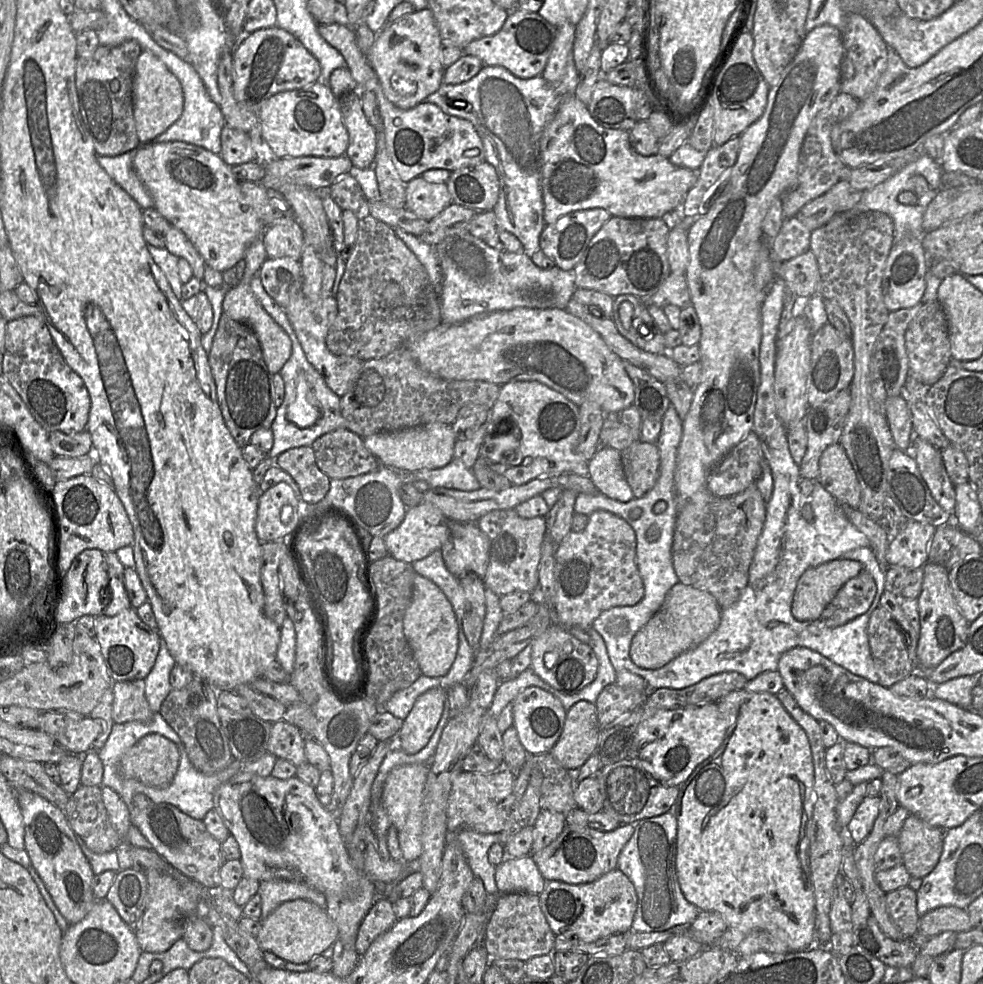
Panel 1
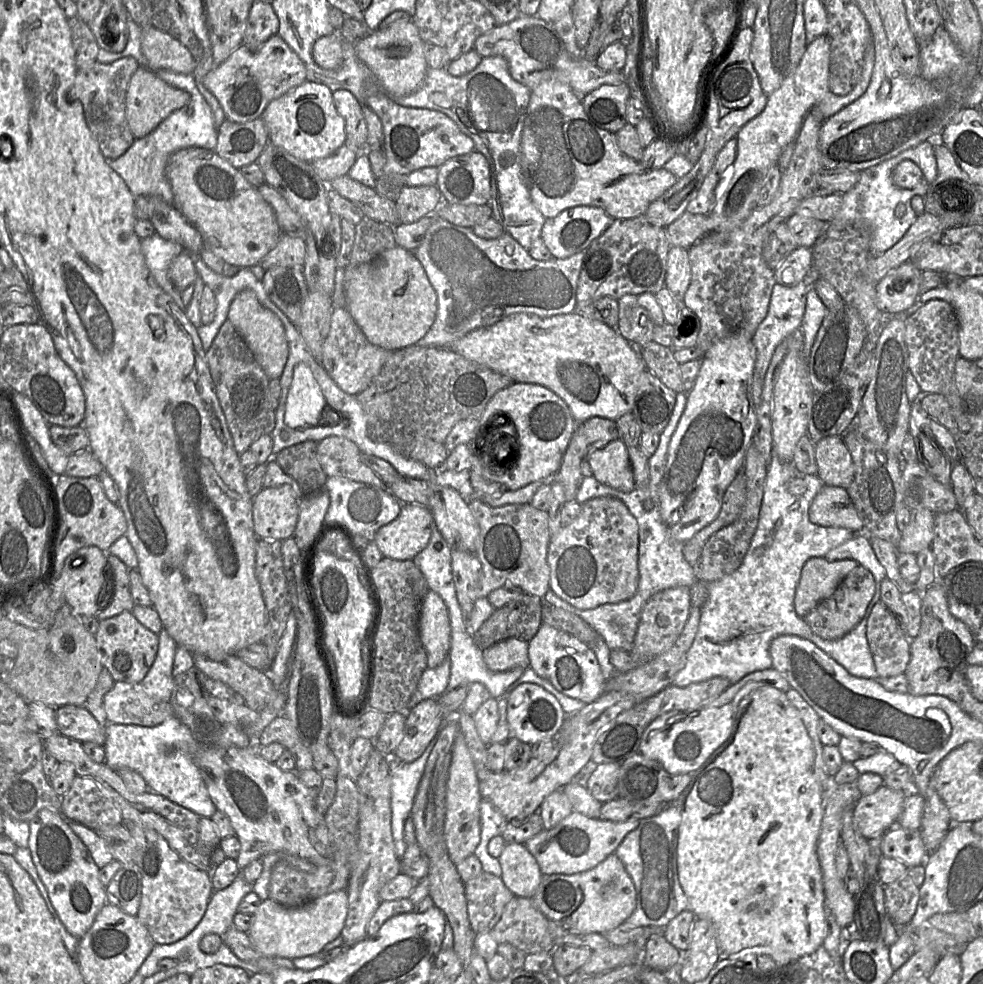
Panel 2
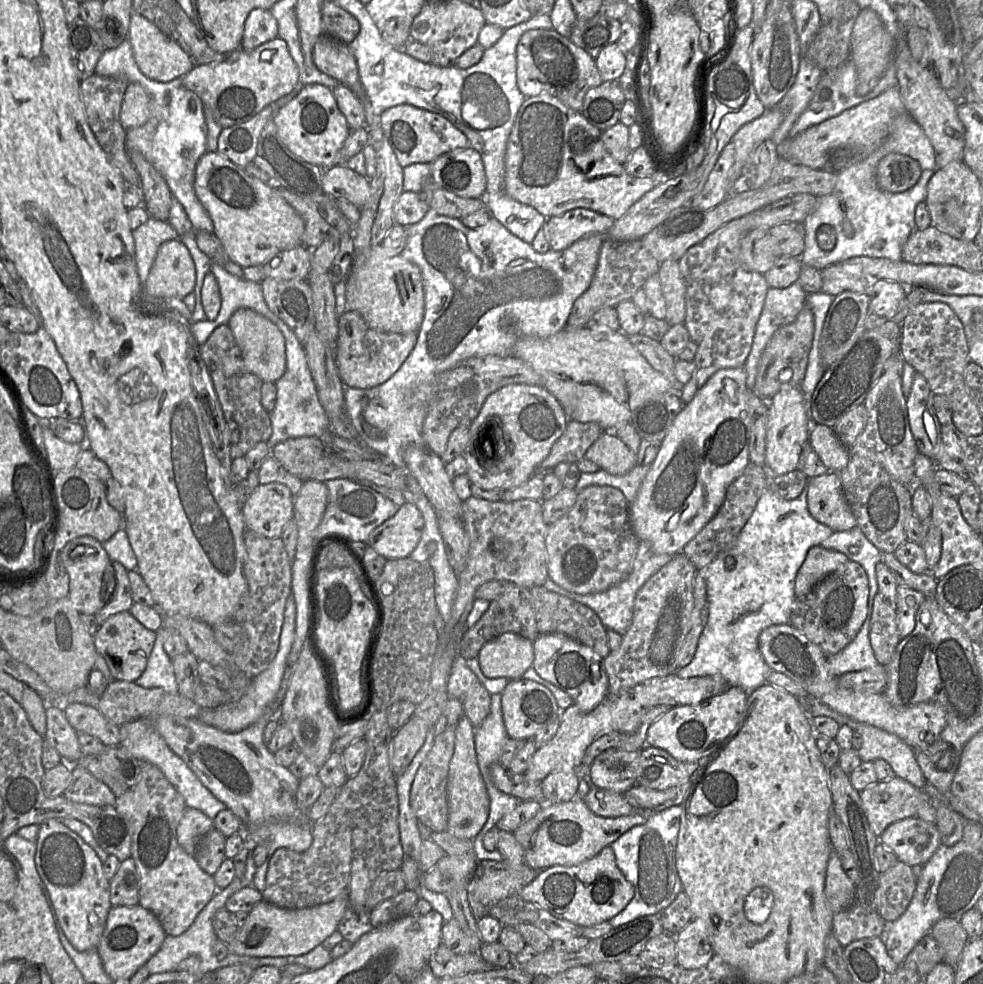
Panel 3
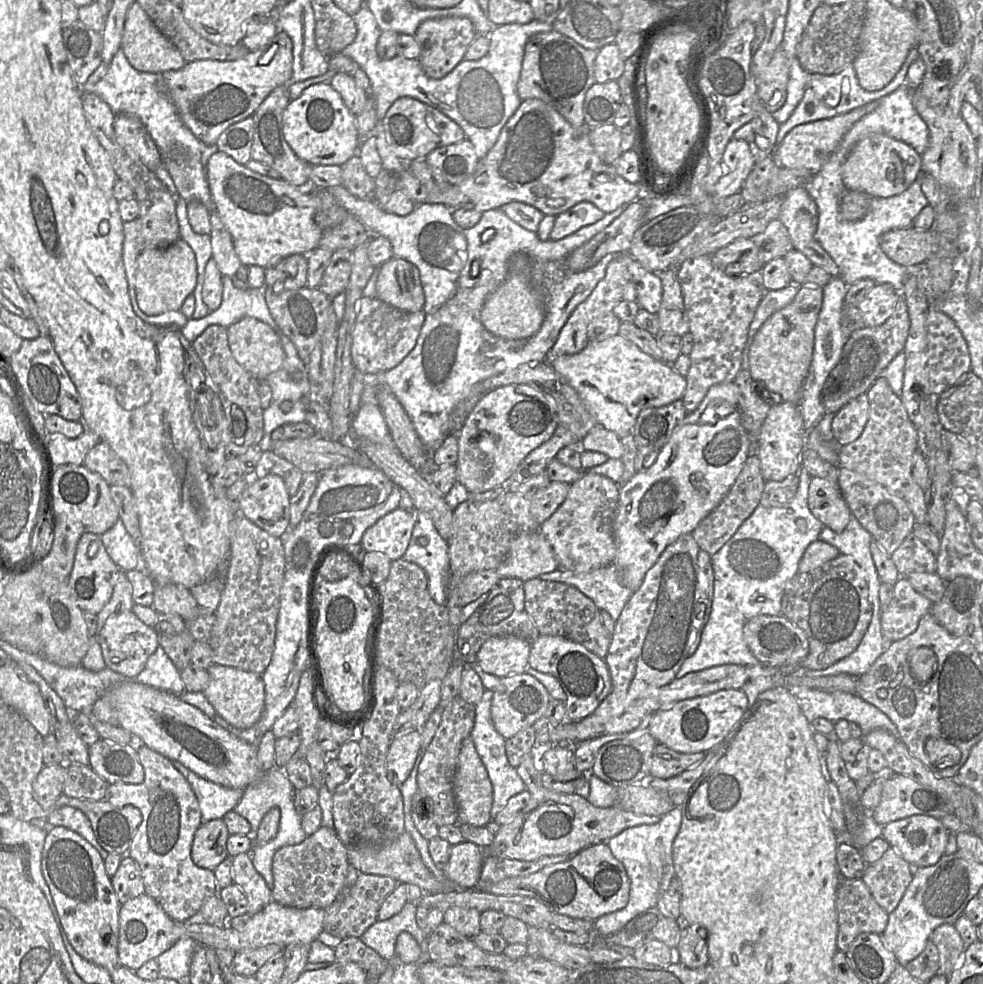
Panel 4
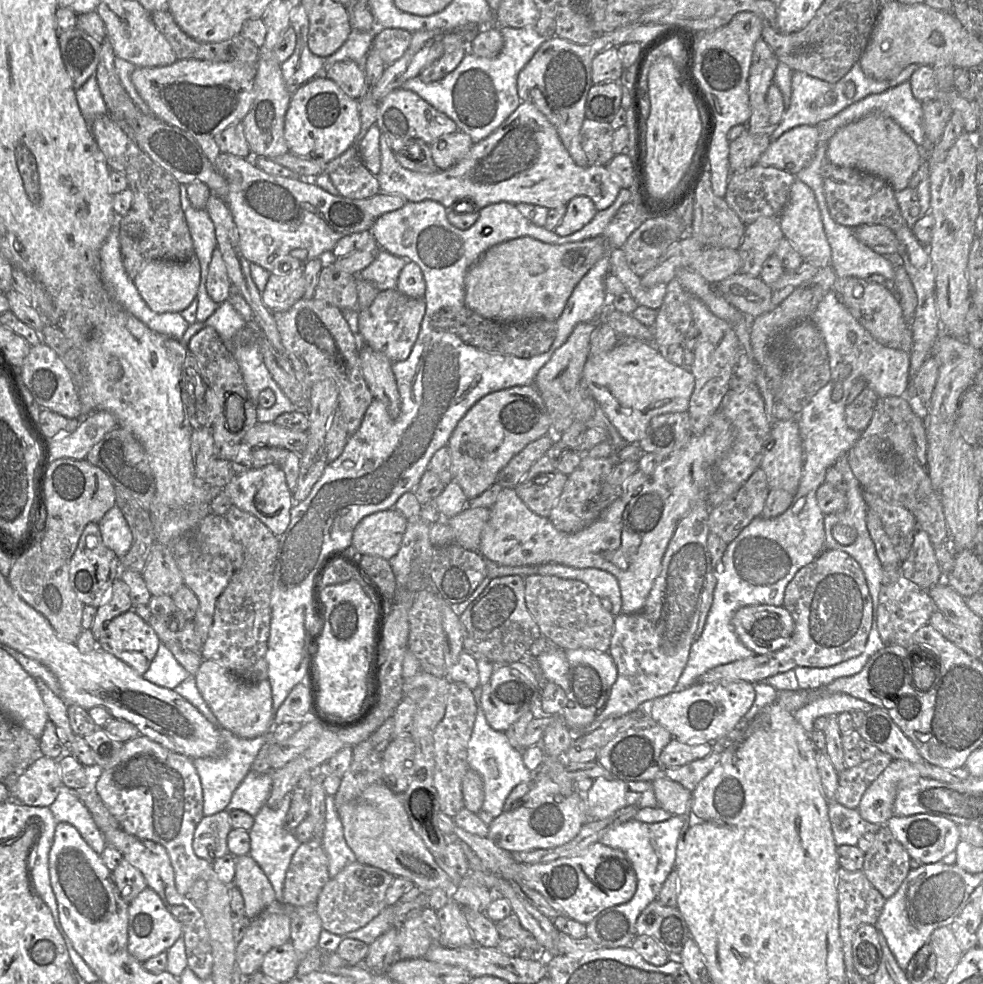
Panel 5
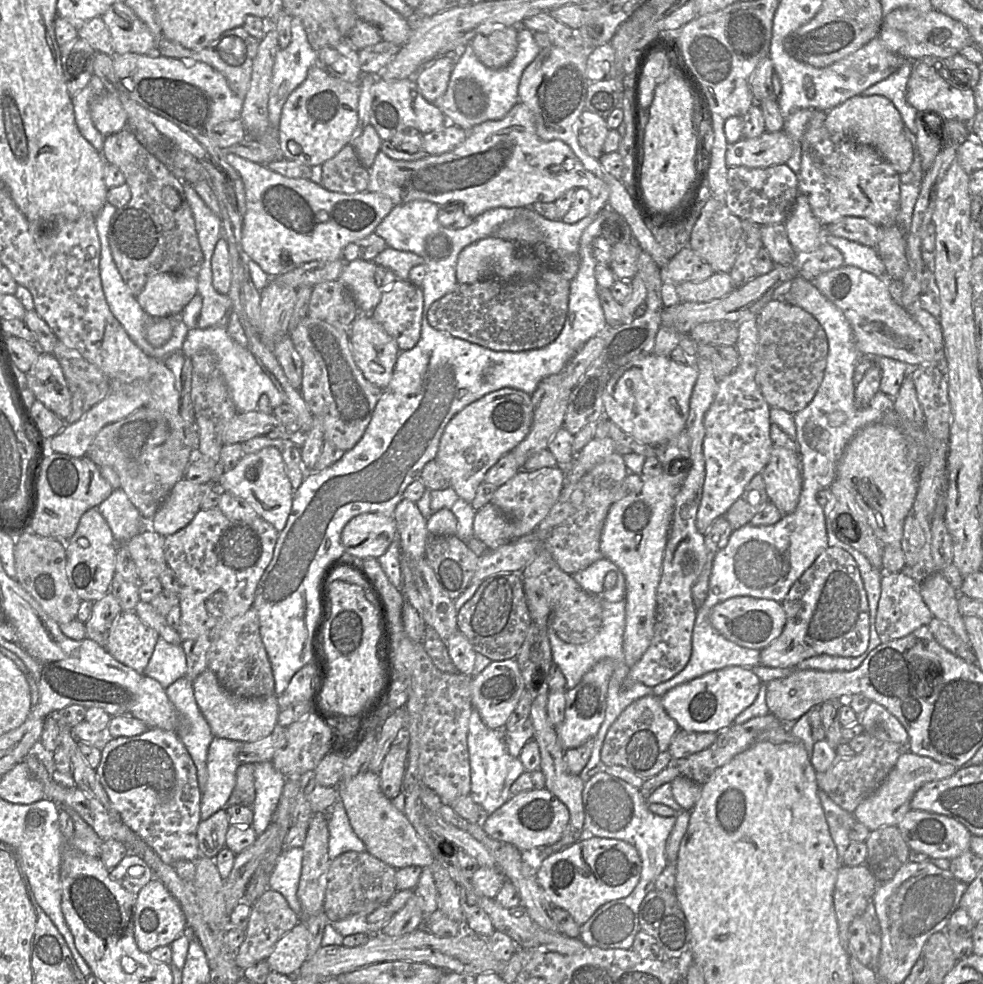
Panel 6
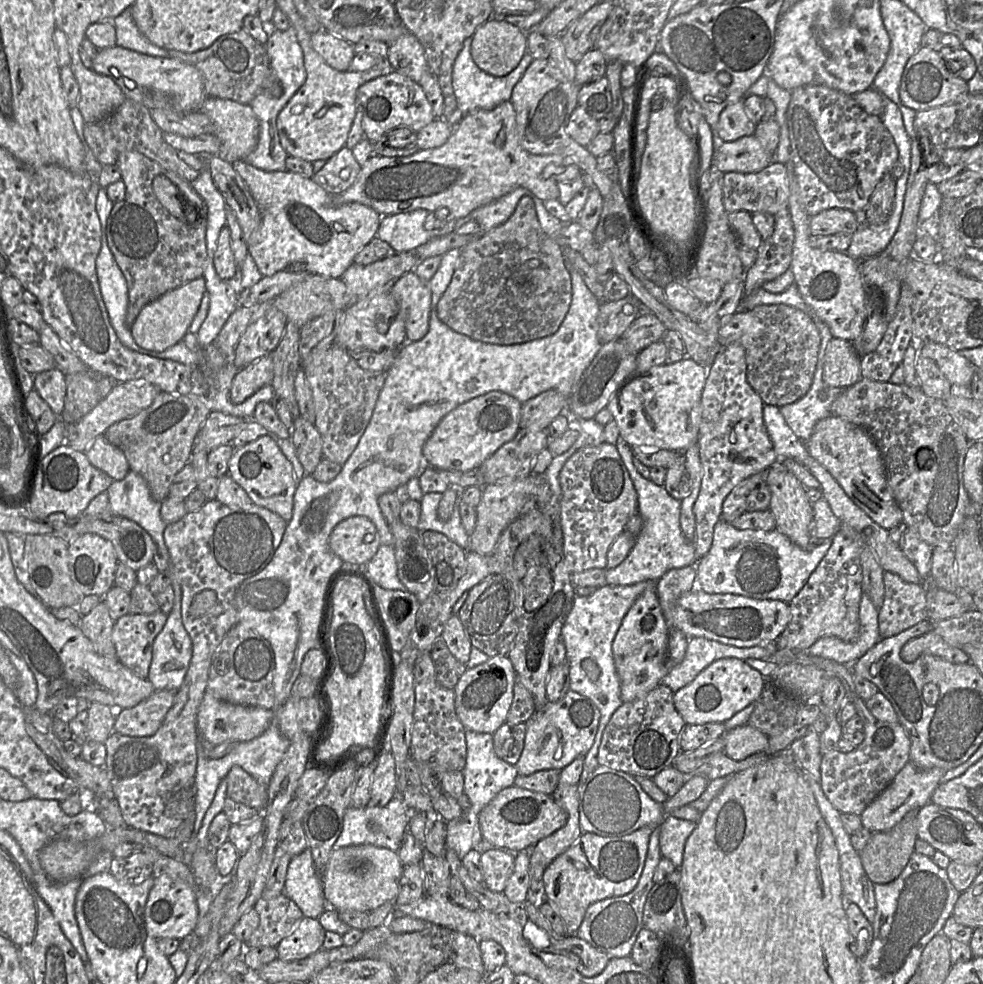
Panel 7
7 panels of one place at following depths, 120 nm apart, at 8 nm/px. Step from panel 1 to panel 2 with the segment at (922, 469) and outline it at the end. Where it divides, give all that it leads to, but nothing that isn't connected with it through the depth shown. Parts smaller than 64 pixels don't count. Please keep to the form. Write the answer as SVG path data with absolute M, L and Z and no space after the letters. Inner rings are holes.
M919 399L911 403L909 432L913 438L916 451L917 462L937 481L942 484L950 484L950 474L953 462L947 455L946 451L933 435L930 422L932 419L923 409Z

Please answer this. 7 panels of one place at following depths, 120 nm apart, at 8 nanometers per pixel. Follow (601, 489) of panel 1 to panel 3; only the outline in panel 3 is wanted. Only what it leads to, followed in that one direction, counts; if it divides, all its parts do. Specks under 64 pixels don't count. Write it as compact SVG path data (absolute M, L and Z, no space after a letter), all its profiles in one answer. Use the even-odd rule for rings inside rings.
M604 431L587 449L585 458L615 476L624 475L637 465L637 455L613 431Z

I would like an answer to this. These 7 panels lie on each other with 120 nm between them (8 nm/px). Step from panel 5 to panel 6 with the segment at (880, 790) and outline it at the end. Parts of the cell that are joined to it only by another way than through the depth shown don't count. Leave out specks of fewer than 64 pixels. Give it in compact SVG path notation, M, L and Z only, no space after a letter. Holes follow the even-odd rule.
M907 751L898 758L897 763L879 788L857 806L853 813L855 819L870 831L875 831L885 826L897 827L905 814L911 810L911 800L923 785L928 782L949 778L957 770L958 768L951 764L939 763L931 758Z

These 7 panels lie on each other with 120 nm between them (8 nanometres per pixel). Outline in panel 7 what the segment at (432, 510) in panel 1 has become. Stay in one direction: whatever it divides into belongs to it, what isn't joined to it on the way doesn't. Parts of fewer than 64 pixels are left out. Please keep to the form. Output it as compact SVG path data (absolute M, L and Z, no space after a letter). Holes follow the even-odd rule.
M352 516L336 525L329 546L343 562L366 566L378 552L381 541L375 524L366 516Z

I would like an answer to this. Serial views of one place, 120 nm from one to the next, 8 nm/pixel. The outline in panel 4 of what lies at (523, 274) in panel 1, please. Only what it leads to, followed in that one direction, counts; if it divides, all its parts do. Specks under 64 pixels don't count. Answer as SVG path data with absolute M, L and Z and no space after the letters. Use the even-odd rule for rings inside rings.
M334 186L327 188L327 190L333 195L333 197L337 200L337 202L345 208L349 213L353 214L354 217L356 217L358 220L361 221L361 223L366 227L368 232L373 235L373 236L382 236L387 238L391 245L392 245L392 250L393 250L393 255L394 257L404 259L410 263L412 263L414 266L417 267L420 273L420 281L421 281L421 286L423 288L423 293L424 293L424 308L423 311L425 313L425 320L422 326L422 329L420 331L420 335L417 339L415 347L410 351L410 353L403 359L403 361L397 365L396 367L385 371L381 373L377 373L368 377L364 377L364 389L363 393L361 396L361 406L356 415L353 417L352 423L351 423L351 434L356 438L356 439L361 439L361 440L368 440L371 441L375 444L380 444L380 445L385 445L391 448L394 448L394 442L392 439L392 436L389 432L388 426L386 424L386 421L384 419L384 416L378 406L377 403L377 398L376 398L376 393L379 387L385 386L387 387L397 398L397 400L400 402L404 410L406 411L409 419L411 420L414 430L416 431L418 437L420 438L421 442L425 446L425 448L428 450L428 452L432 453L434 452L445 440L445 438L449 435L448 433L448 422L450 419L450 415L455 409L455 407L460 403L462 400L464 400L469 393L471 392L473 386L487 378L490 378L492 376L495 376L499 373L502 373L508 369L513 369L518 367L521 364L526 364L526 363L539 363L545 361L549 351L551 348L554 346L556 343L559 333L562 329L562 327L565 325L566 321L568 320L569 316L571 313L574 311L574 309L584 300L587 299L587 297L591 294L591 292L594 290L598 282L605 276L606 273L606 268L608 264L615 258L617 257L617 254L626 254L626 253L609 253L605 255L596 265L593 267L580 271L580 272L571 272L566 274L564 271L564 259L567 257L568 254L570 254L573 250L576 248L580 247L587 241L589 241L592 237L594 237L596 234L598 234L600 231L602 231L605 227L607 227L614 219L616 219L618 216L620 216L624 210L627 208L628 204L623 204L616 210L614 210L611 213L606 213L602 219L599 221L580 228L576 232L574 232L571 235L568 235L565 238L559 239L559 240L541 240L537 236L535 232L529 231L516 222L514 222L512 219L510 219L500 208L496 209L491 209L482 212L482 216L479 220L479 222L472 228L462 228L460 227L452 217L452 209L448 208L447 206L439 203L423 203L423 204L418 204L416 208L408 215L406 216L398 216L392 213L385 212L376 202L373 200L364 200L357 198L356 196L352 195L349 193L343 186ZM488 228L493 228L495 230L495 234L493 237L486 241L482 242L482 234L485 232ZM518 253L523 253L525 254L529 259L530 259L530 278L534 285L541 291L543 295L543 300L544 300L544 307L545 307L545 316L543 323L537 333L535 333L533 336L527 339L526 344L518 350L508 350L508 349L502 349L497 346L495 346L495 340L496 335L493 335L490 333L482 324L481 319L480 319L480 313L481 309L488 298L488 296L504 281L504 279L507 276L508 270L509 270L509 265L510 265L510 260L512 259L513 256L515 256Z

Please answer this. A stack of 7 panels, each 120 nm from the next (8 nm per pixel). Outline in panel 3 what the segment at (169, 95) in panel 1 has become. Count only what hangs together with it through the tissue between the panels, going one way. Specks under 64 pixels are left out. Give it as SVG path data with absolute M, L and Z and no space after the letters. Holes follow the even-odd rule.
M128 83L120 109L120 121L125 129L145 124L151 116L151 97L137 83Z

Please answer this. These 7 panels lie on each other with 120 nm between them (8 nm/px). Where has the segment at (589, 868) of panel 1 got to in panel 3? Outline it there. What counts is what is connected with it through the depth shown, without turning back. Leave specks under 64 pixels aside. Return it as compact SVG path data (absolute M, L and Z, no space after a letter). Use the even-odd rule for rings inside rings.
M575 797L567 802L541 804L539 812L512 834L524 850L526 865L541 871L552 866L577 865L594 857L632 827L644 824L649 816L600 817L592 813L582 799Z

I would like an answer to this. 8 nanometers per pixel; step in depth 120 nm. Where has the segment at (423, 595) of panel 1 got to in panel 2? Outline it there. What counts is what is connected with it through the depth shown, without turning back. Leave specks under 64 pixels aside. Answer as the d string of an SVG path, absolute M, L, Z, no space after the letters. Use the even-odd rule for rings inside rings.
M428 590L422 601L418 631L427 654L427 668L439 666L450 651L451 626L445 602L432 590Z

